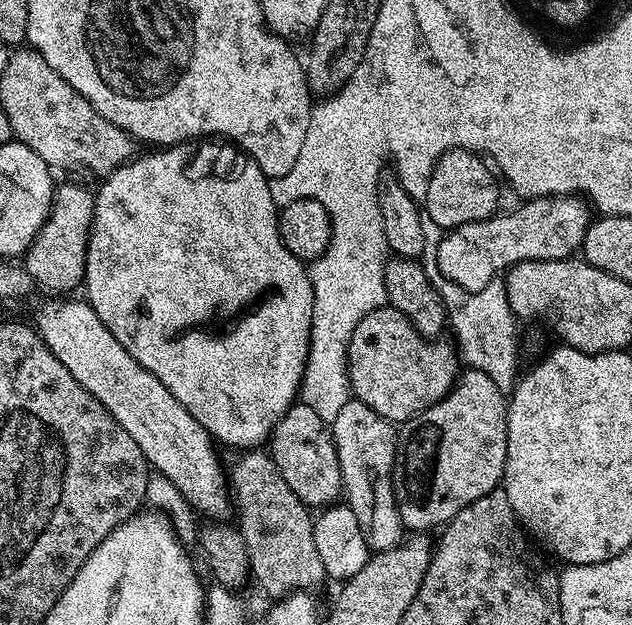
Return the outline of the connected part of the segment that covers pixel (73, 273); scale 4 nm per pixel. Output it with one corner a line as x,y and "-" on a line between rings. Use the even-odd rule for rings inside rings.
61,183
52,193
52,208
48,211
44,225
34,238
34,242
28,247
22,257
22,267
30,274
33,285
42,287
48,294
72,294
75,288
79,289
84,283
84,271
86,270
86,250
88,249
88,235
92,229
92,215
94,214
94,202
96,201
93,189
82,184

